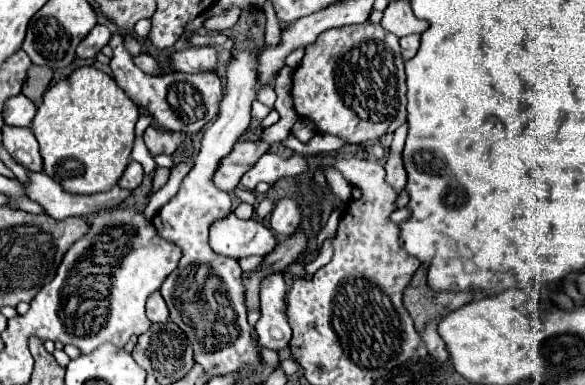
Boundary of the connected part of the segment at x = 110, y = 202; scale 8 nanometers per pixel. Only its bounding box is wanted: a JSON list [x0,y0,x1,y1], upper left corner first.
[22,172,130,220]

